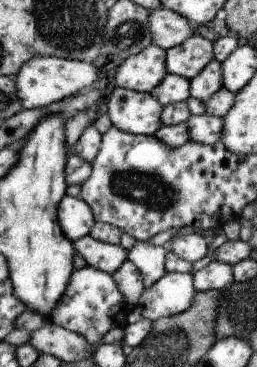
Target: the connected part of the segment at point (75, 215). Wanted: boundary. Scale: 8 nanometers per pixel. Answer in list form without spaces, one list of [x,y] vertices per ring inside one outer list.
[[[63,195],[59,201],[56,219],[64,237],[72,244],[89,231],[96,223],[91,208],[79,197]]]

